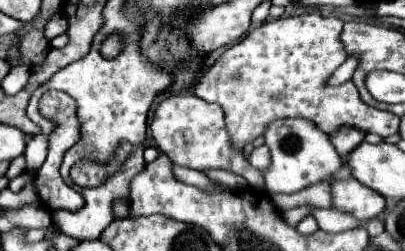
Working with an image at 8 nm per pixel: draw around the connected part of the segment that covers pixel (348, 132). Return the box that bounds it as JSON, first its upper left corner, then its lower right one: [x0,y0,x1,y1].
[328,128,364,156]

